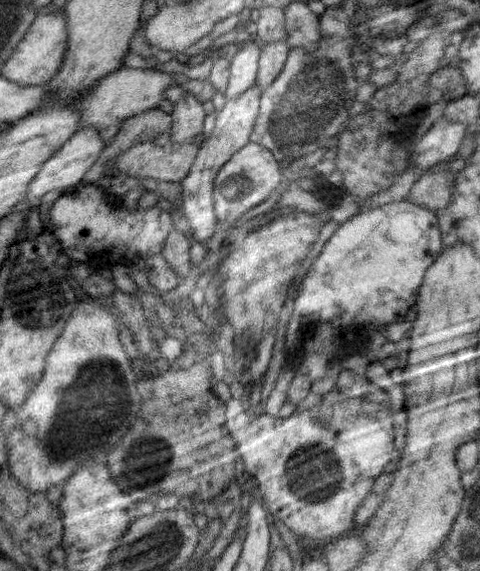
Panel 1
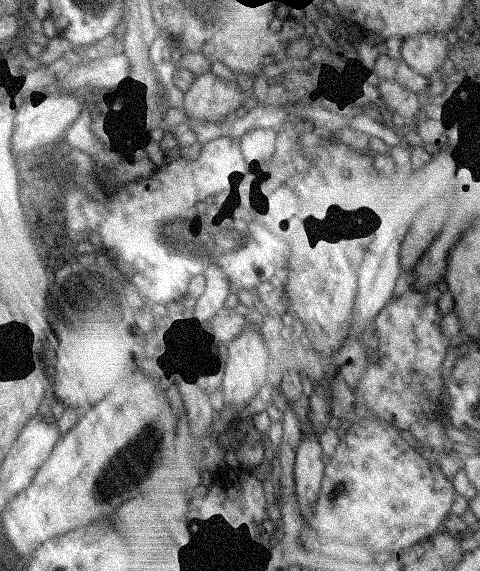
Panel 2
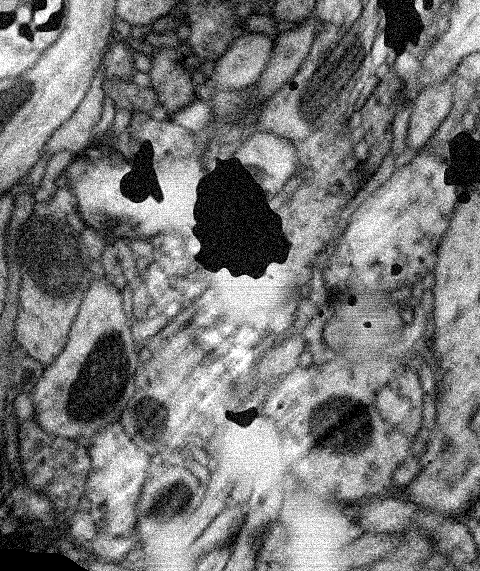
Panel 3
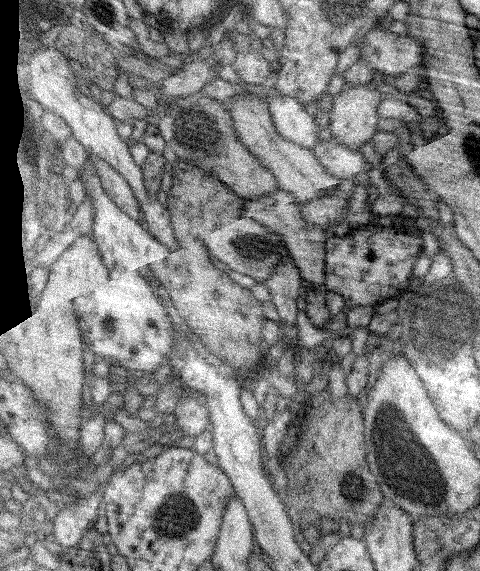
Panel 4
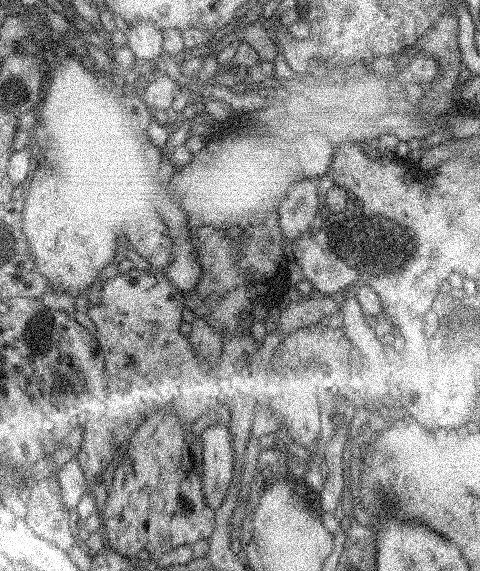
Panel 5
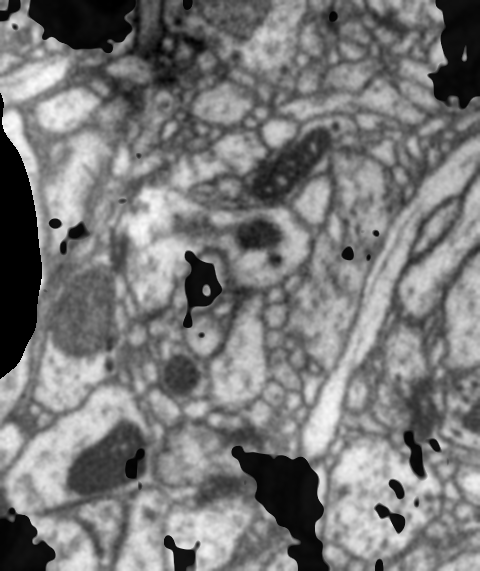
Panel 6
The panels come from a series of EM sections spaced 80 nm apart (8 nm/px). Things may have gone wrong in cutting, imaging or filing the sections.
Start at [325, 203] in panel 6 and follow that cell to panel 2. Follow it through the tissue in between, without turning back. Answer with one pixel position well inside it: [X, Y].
[278, 212]

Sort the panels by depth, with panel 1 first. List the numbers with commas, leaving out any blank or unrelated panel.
1, 3, 4, 6, 2, 5

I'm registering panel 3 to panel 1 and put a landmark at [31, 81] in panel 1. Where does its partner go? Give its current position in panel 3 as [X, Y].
[44, 41]

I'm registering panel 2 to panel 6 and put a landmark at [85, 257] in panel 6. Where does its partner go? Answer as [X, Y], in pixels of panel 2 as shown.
[76, 261]

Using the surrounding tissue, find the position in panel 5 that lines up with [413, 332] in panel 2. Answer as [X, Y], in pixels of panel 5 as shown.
[135, 315]

